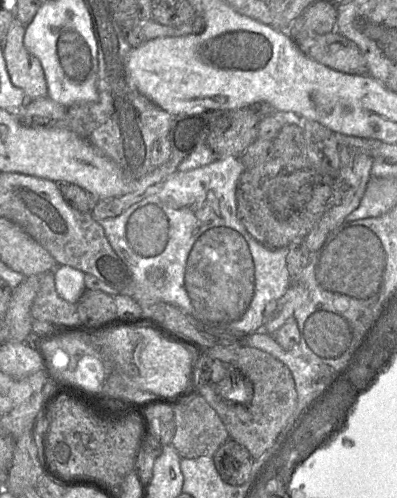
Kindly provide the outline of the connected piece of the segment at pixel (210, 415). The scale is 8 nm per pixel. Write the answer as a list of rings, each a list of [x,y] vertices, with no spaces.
[[[200,395],[179,404],[174,410],[175,432],[171,445],[181,458],[213,457],[217,449],[229,439],[228,432],[215,410]]]

